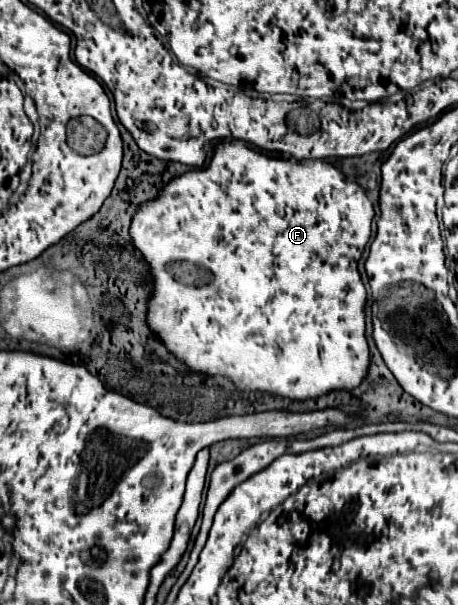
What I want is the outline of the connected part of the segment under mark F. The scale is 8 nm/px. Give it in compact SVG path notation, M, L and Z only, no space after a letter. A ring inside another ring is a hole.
M218 142L212 150L208 166L200 170L190 170L182 176L172 178L154 200L142 202L130 222L132 244L140 250L142 258L150 264L152 294L146 308L146 324L166 350L186 366L188 372L204 376L224 376L240 388L242 392L266 392L270 396L282 396L288 400L310 400L330 394L334 390L354 390L368 374L370 348L366 342L366 288L358 274L358 260L364 246L370 240L370 222L374 218L372 202L368 200L364 188L356 182L346 180L346 176L326 160L294 160L294 158L272 158L248 148L242 142ZM272 272L272 310L258 308L258 280Z

